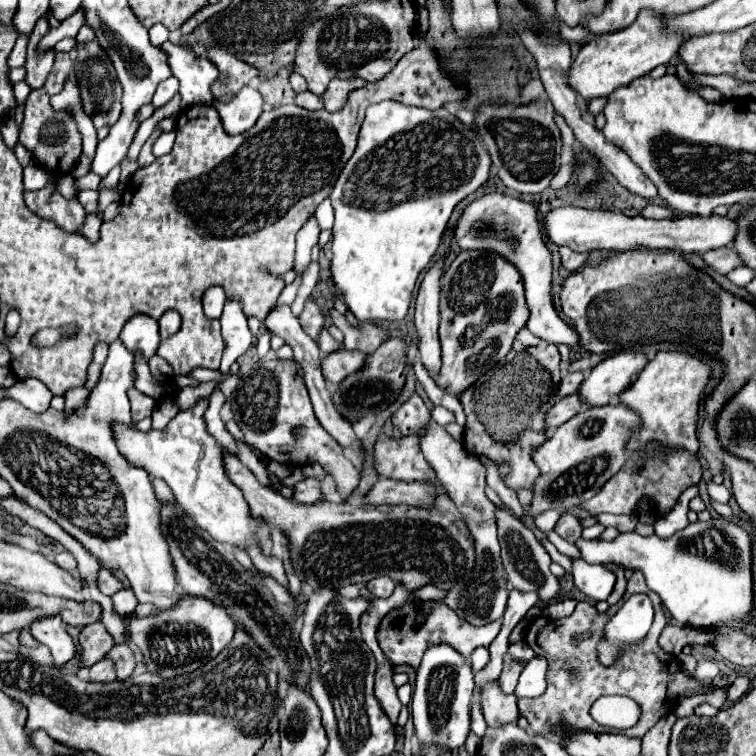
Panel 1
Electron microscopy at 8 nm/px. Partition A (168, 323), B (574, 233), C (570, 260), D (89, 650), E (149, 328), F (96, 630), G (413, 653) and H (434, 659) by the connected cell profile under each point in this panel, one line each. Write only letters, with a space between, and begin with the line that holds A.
A
B
C
D F
E
G
H

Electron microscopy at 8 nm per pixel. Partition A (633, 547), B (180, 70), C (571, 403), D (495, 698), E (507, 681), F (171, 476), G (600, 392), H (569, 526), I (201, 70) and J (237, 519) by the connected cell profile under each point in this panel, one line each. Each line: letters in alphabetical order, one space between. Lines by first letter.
A
B I
C
D
E
F J
G
H

